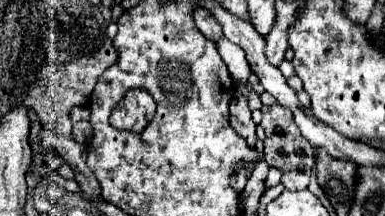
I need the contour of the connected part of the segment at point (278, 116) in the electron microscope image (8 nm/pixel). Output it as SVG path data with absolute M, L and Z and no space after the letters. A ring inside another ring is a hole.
M278 103L264 107L262 105L262 127L266 133L264 139L264 159L268 163L268 167L276 167L282 171L282 179L280 183L284 185L284 189L288 191L302 191L308 187L310 181L310 173L312 173L312 165L314 165L314 147L302 139L290 111Z

